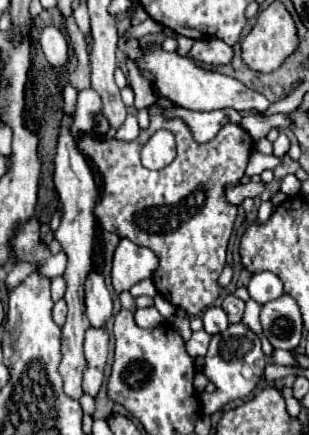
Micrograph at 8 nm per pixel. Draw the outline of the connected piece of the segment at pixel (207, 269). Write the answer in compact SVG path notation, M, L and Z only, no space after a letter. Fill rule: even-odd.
M152 112L150 128L140 132L140 136L134 142L98 140L94 136L82 136L78 138L78 148L84 156L92 160L92 164L100 172L100 182L98 182L100 188L94 204L94 218L100 224L100 228L114 232L120 238L128 238L140 246L152 248L160 258L160 266L152 278L160 296L168 300L172 306L186 310L190 316L198 316L220 294L218 276L226 264L226 246L236 220L236 206L228 206L228 202L224 202L224 188L228 184L238 184L240 178L244 176L252 152L250 134L236 124L228 124L218 132L214 140L206 144L198 144L192 138L192 132L184 120L164 118L162 114ZM156 130L170 130L174 134L178 154L172 164L154 172L154 170L146 170L140 164L140 150Z

